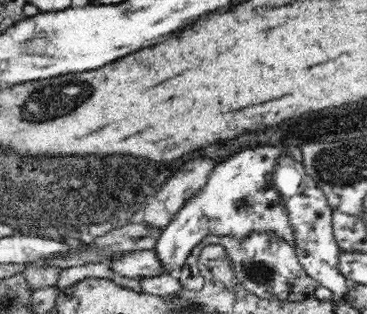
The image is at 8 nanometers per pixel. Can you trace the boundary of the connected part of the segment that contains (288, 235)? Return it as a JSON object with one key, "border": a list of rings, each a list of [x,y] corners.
{"border":[[[266,145],[242,150],[216,165],[210,182],[200,189],[202,192],[198,196],[190,198],[176,212],[174,220],[162,231],[155,244],[155,253],[165,268],[163,274],[174,274],[174,270],[178,272],[193,248],[207,236],[230,236],[236,240],[246,240],[252,235],[269,232],[296,248],[290,212],[286,210],[286,205],[273,184],[273,173],[283,152],[298,159],[303,156],[297,146],[278,148]]]}

